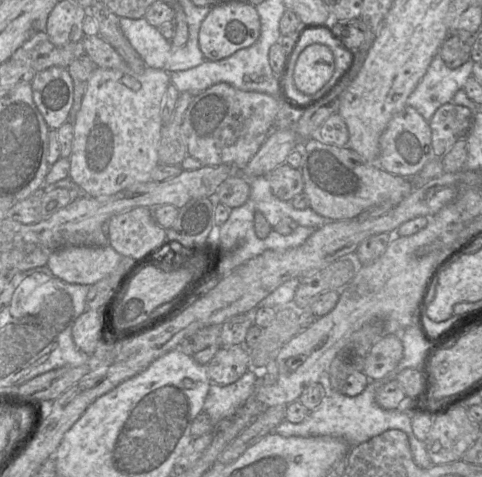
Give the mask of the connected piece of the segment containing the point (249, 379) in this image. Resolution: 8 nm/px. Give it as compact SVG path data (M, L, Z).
M250 366L250 369L234 383L229 385L211 383L203 405L203 412L210 417L214 428L222 419L232 418L254 395L259 378L260 373Z

